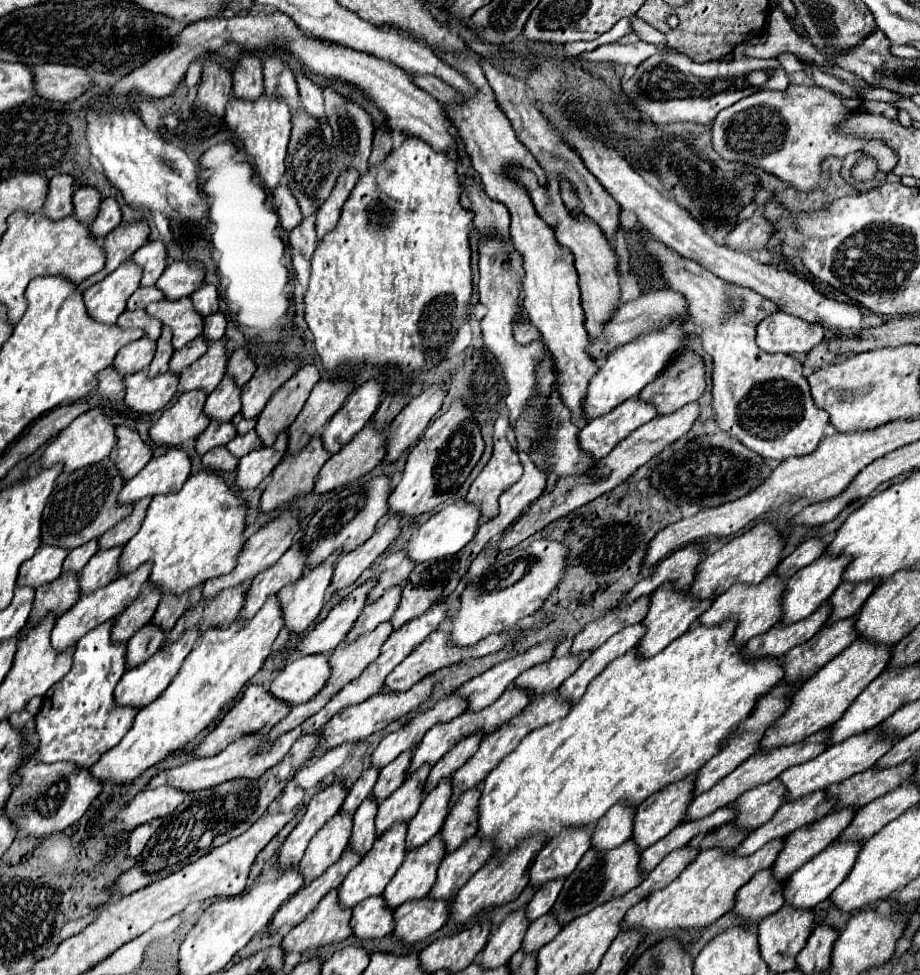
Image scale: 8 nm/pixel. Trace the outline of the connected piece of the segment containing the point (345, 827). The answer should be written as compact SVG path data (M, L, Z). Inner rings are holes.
M335 814L309 842L305 856L299 862L299 872L303 876L303 886L317 880L333 862L341 858L349 844L353 816Z

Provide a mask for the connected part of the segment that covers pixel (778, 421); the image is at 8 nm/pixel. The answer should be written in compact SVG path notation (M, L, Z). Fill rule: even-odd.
M649 232L643 234L643 242L645 242L647 256L653 256L655 260L659 260L663 276L669 282L669 288L675 292L681 292L687 298L689 312L695 324L701 328L699 338L703 342L703 350L709 352L713 358L713 408L717 414L719 428L739 438L749 450L779 462L791 456L811 454L815 446L819 444L819 440L825 436L829 416L827 412L815 408L813 398L809 394L809 384L801 372L799 360L793 358L791 354L767 354L759 348L753 348L757 324L769 314L777 312L777 306L771 300L763 298L761 294L753 292L751 288L729 284L727 280L721 280L719 276L713 276L709 270L701 268L697 262L677 256L677 252L671 252L663 244L659 244ZM733 302L741 302L737 312L731 308Z

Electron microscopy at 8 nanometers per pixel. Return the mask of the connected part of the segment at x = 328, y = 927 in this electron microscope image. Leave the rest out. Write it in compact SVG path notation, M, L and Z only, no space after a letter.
M333 890L319 902L307 920L303 920L283 938L281 948L285 954L311 954L323 946L343 942L351 936L349 918L351 910L345 910L337 904L337 890Z

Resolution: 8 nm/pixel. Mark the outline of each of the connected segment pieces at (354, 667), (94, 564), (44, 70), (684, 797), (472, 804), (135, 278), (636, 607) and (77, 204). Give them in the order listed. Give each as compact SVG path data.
M383 622L383 624L379 624L373 632L369 632L369 634L365 634L365 636L359 636L357 640L353 640L353 642L349 642L349 644L345 644L343 648L337 648L337 650L333 650L333 654L331 654L331 658L329 658L329 664L331 664L331 668L333 668L333 674L331 674L331 678L329 678L329 682L325 684L325 688L317 694L317 696L313 696L313 700L309 700L309 702L305 702L305 704L301 704L301 708L293 708L291 710L291 714L287 716L287 718L283 718L271 732L269 732L269 736L271 738L275 738L275 736L281 736L281 732L287 732L287 730L293 730L293 728L297 728L301 722L305 722L309 716L313 716L313 714L317 714L345 684L349 684L351 680L355 680L357 676L361 676L363 674L363 670L373 662L373 660L377 660L377 656L379 656L379 650L381 650L381 646L385 644L385 640L389 638L389 634L393 632L393 626L389 626L389 622Z
M111 548L105 552L95 554L85 568L79 574L81 580L81 596L95 592L97 588L103 588L105 584L109 584L115 576L117 576L117 560L119 560L121 548Z
M37 64L31 68L37 78L37 94L45 96L45 100L65 104L79 98L87 88L93 86L93 78L81 68L63 64Z
M687 776L675 784L669 784L661 792L649 796L635 808L631 840L637 842L639 852L665 838L685 816L693 790L693 778Z
M473 788L461 796L461 800L451 808L445 824L439 832L445 852L455 852L467 838L477 832L477 800L481 796L479 788Z
M123 262L115 272L83 292L87 314L101 324L115 324L125 310L129 296L139 288L141 268L133 262Z
M643 596L643 598L635 600L631 606L617 606L615 610L607 612L599 620L593 620L591 624L587 624L587 628L583 628L573 638L571 654L579 656L583 652L597 650L613 634L621 632L627 626L633 626L633 624L641 622L645 618L645 614L647 614L647 608L649 608L649 596Z
M91 186L79 188L73 196L73 216L75 216L75 220L89 226L97 216L99 204L101 204L101 194L95 188L91 188Z

